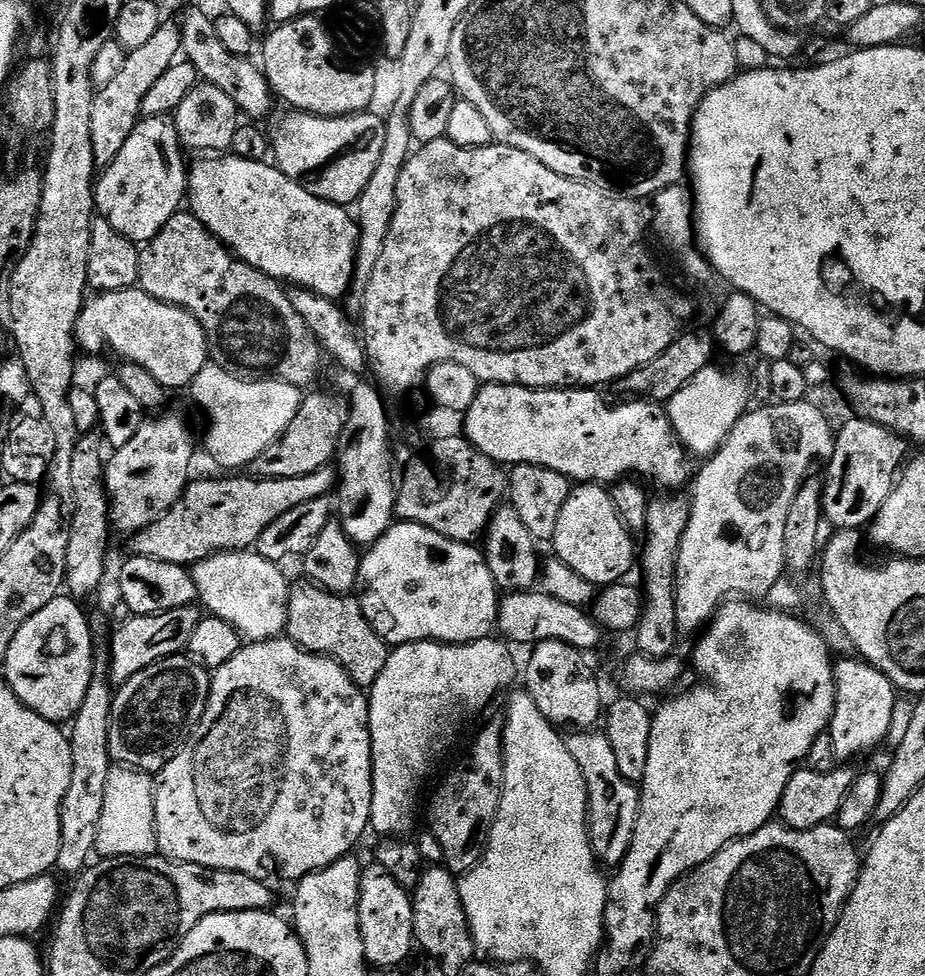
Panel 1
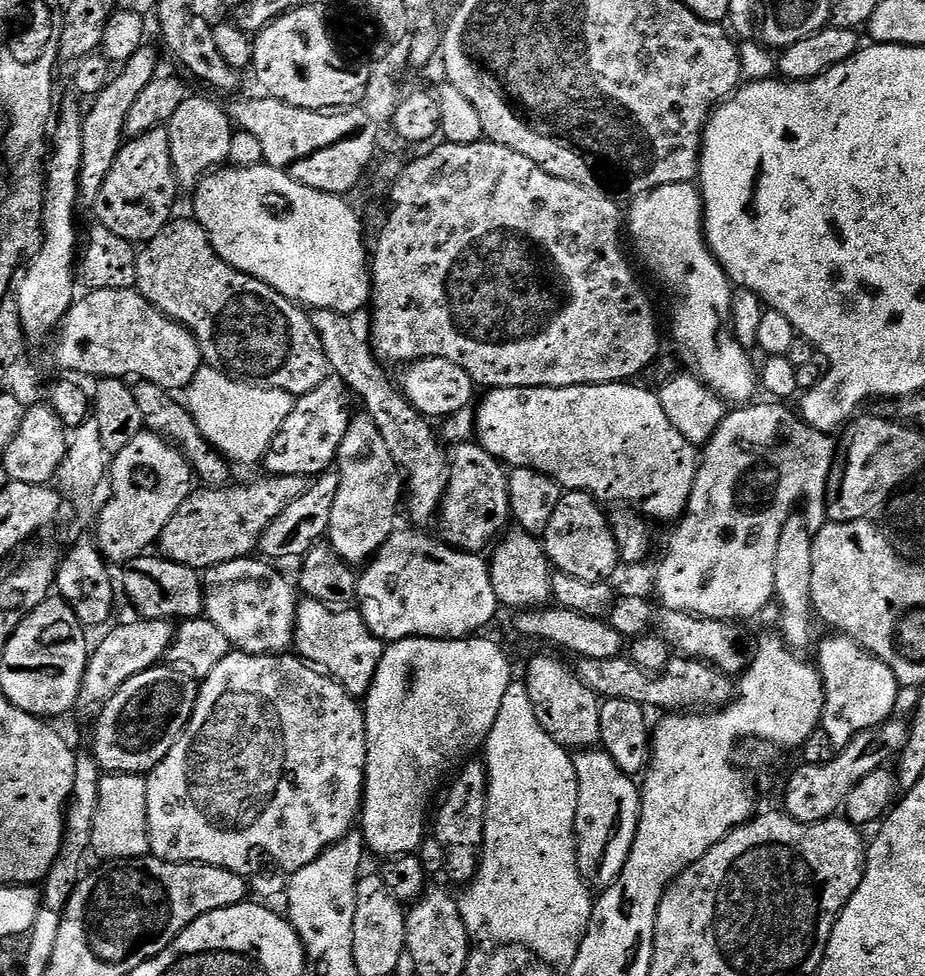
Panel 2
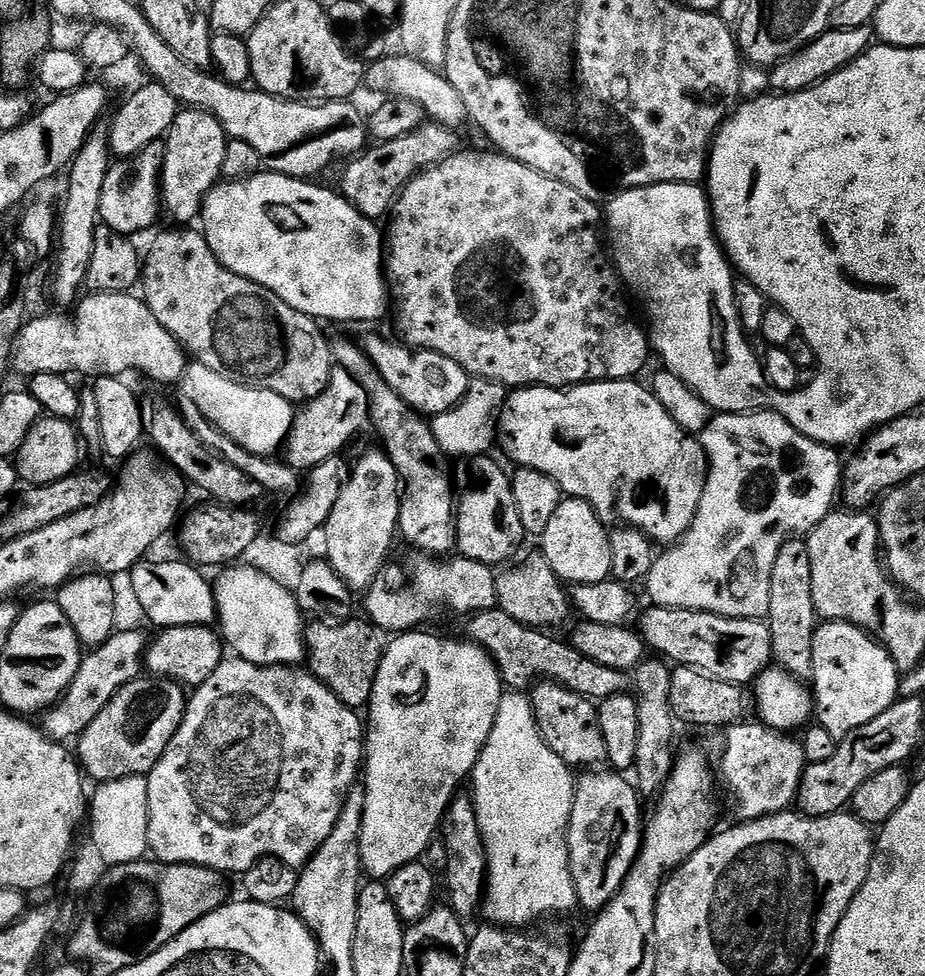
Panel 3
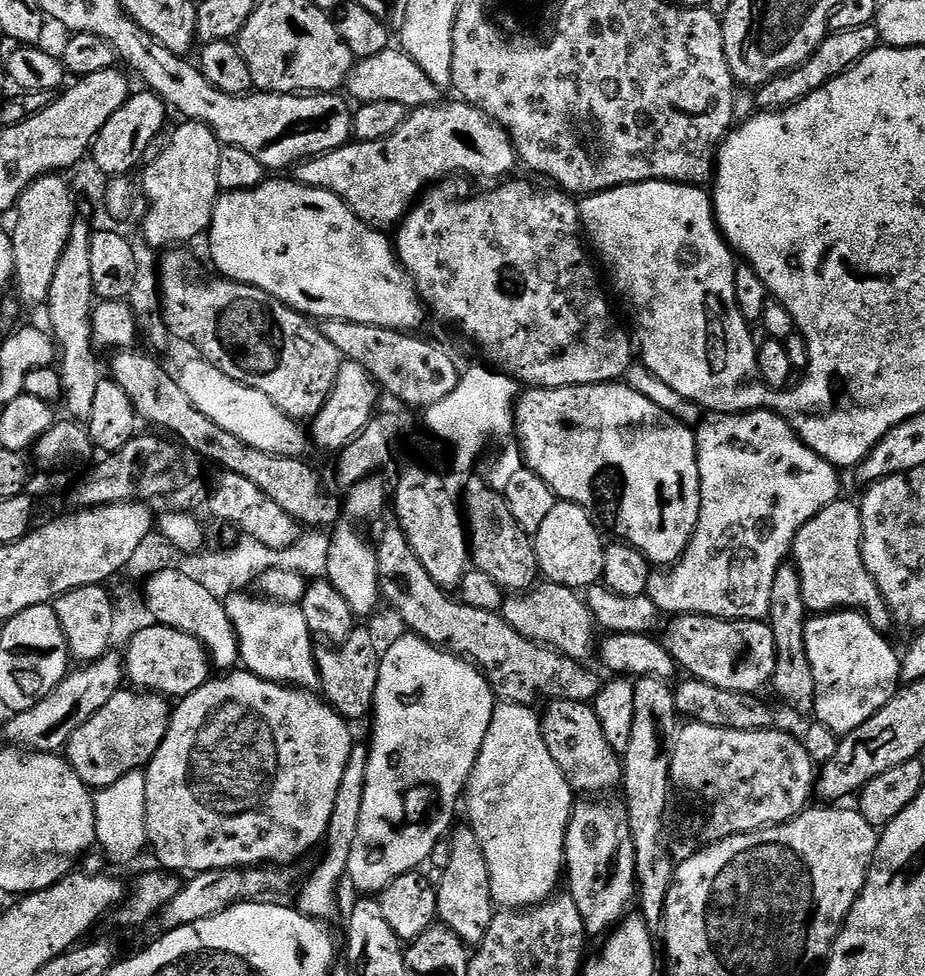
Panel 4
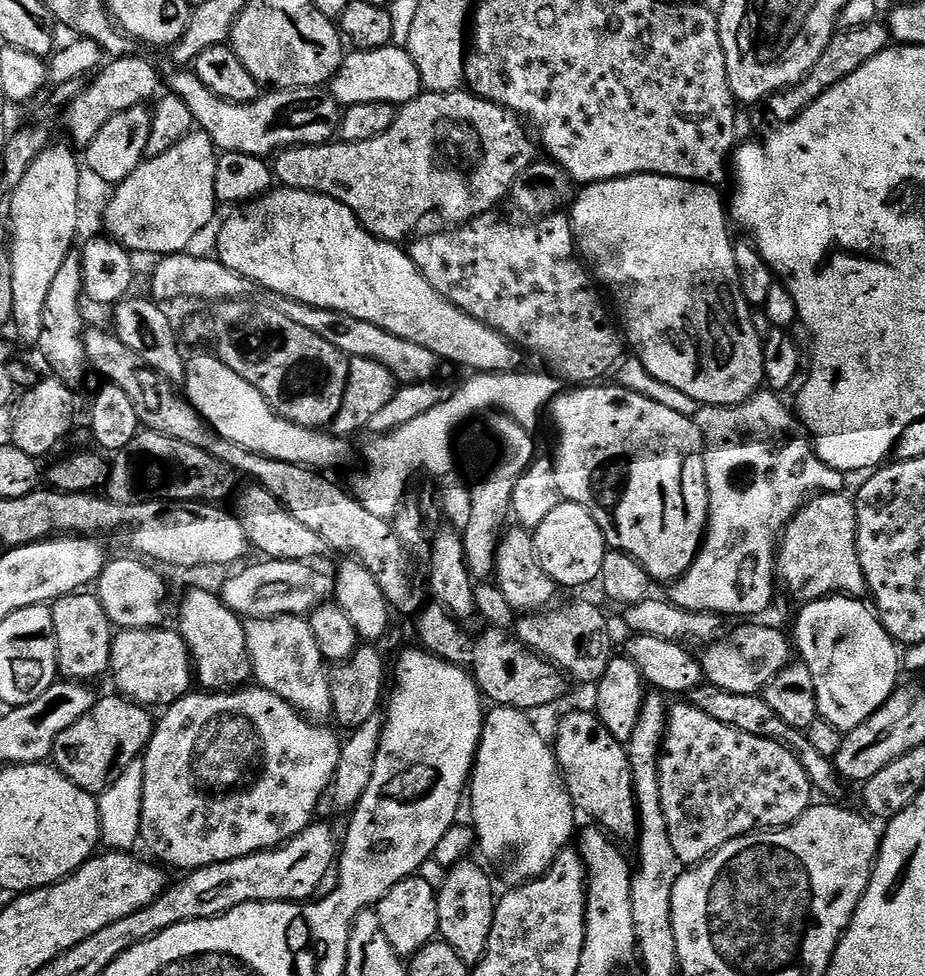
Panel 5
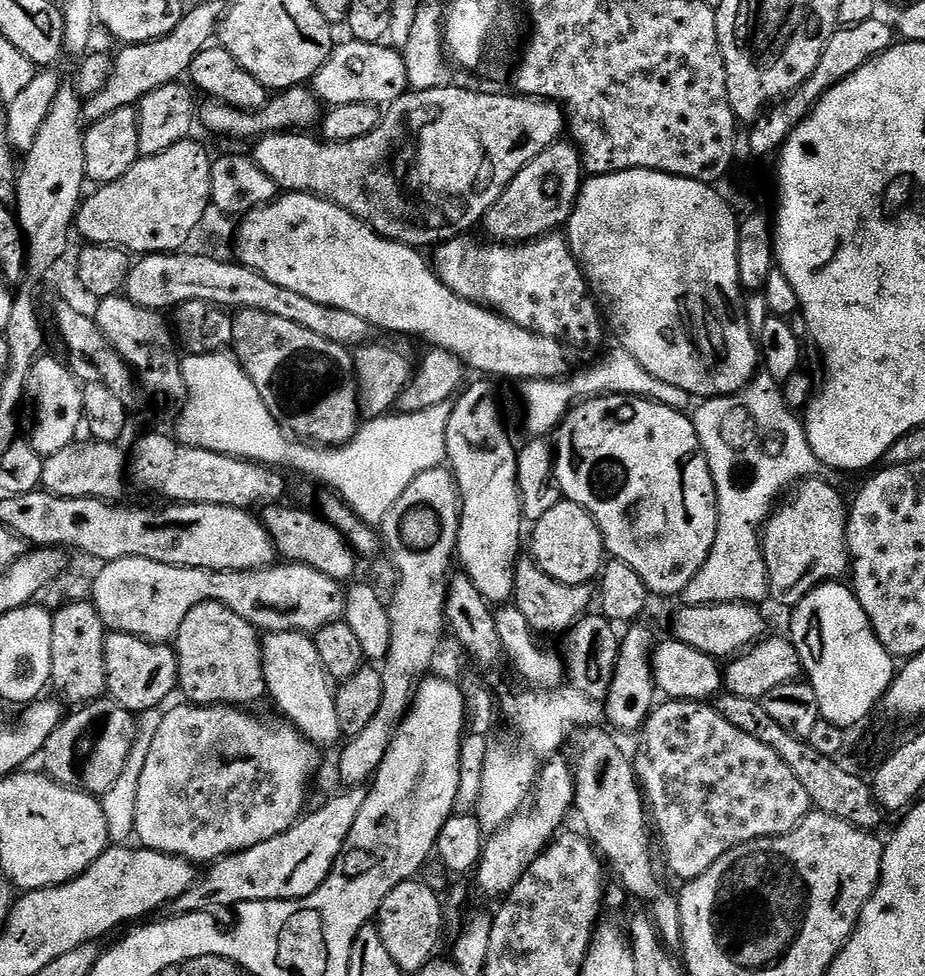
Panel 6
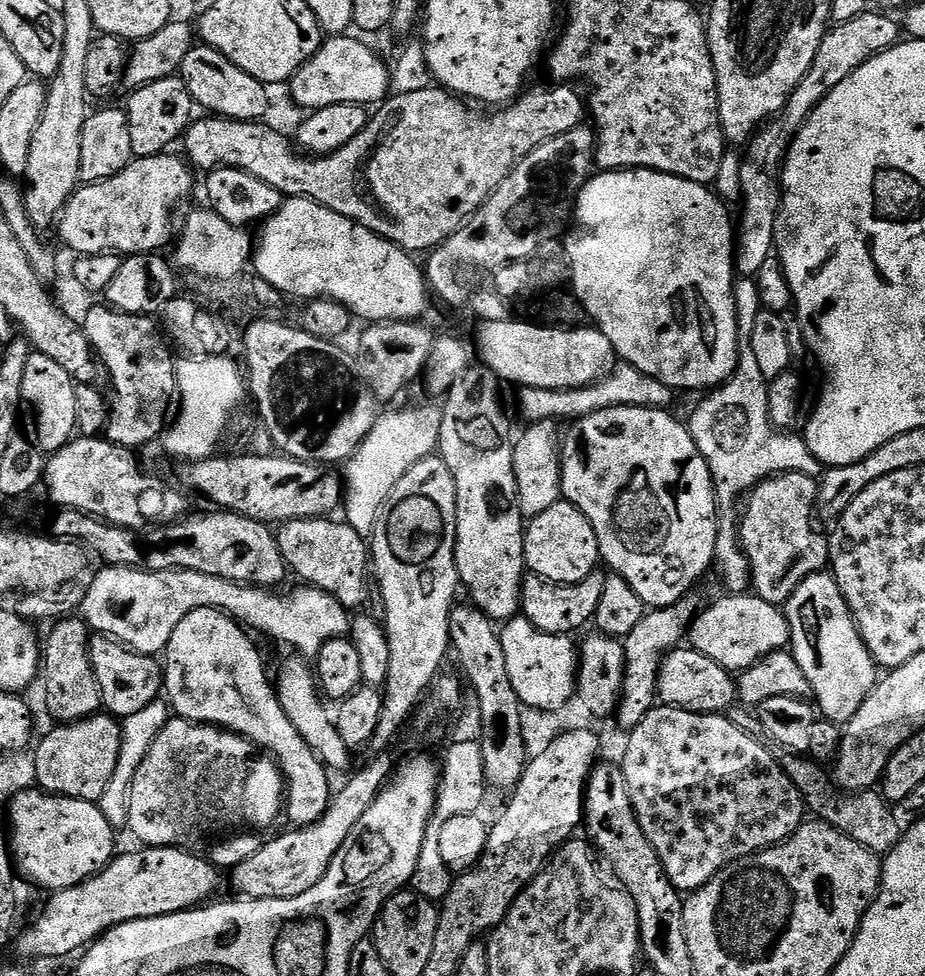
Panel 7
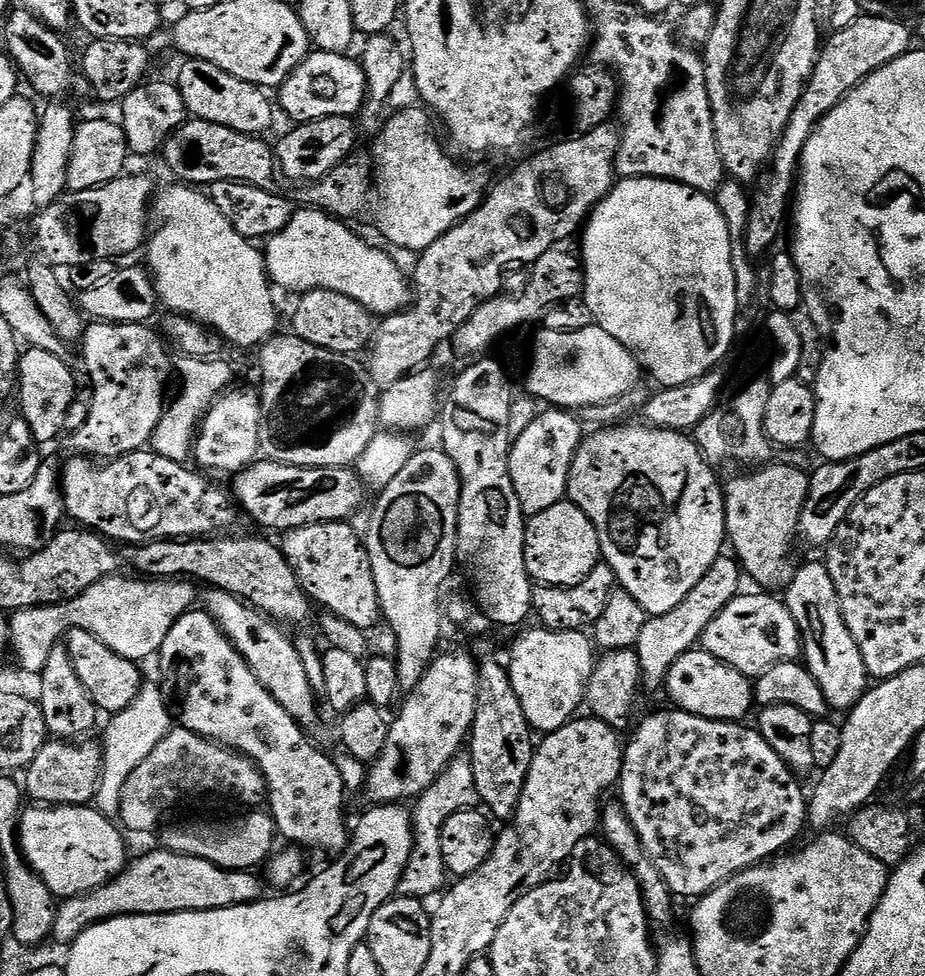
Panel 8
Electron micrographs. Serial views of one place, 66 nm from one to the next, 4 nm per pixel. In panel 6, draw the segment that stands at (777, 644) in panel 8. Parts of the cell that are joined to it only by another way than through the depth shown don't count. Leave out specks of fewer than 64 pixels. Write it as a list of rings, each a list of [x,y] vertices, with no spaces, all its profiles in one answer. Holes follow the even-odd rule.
[[[694,604],[681,609],[672,620],[671,635],[686,646],[694,646],[694,650],[702,650],[702,654],[716,657],[717,661],[735,658],[765,639],[764,616],[759,607],[751,604]]]

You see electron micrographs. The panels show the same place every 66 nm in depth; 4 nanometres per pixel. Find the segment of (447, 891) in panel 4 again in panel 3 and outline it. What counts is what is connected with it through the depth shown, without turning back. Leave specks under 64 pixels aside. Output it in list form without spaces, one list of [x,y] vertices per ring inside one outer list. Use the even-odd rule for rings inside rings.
[[[460,794],[449,806],[442,825],[442,843],[448,851],[448,865],[442,873],[442,884],[448,887],[447,903],[456,915],[469,918],[481,911],[482,897],[488,882],[488,855],[482,842],[482,830],[478,826],[478,814],[471,795]]]

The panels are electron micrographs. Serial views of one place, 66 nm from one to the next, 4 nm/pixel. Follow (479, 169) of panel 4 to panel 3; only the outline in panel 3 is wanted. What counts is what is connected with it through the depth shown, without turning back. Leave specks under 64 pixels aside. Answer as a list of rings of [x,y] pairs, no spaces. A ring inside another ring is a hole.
[[[425,122],[410,134],[365,147],[363,152],[351,157],[343,165],[344,173],[341,174],[338,185],[340,195],[346,197],[363,216],[373,222],[379,221],[379,216],[387,217],[393,211],[400,191],[418,173],[452,155],[452,136],[453,129],[435,122]]]

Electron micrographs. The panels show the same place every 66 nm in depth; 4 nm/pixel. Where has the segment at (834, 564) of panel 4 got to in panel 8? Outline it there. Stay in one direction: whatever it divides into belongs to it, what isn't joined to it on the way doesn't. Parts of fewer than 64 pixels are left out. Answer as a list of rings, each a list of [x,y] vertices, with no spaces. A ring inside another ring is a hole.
[[[769,462],[757,467],[749,476],[736,476],[729,484],[723,485],[724,490],[724,531],[727,543],[734,553],[735,559],[739,560],[745,577],[748,576],[756,584],[761,584],[761,589],[776,590],[772,588],[787,589],[796,577],[797,561],[792,561],[788,555],[792,552],[792,543],[798,540],[800,526],[800,511],[806,502],[808,493],[809,473],[795,468],[792,464],[776,464]]]

